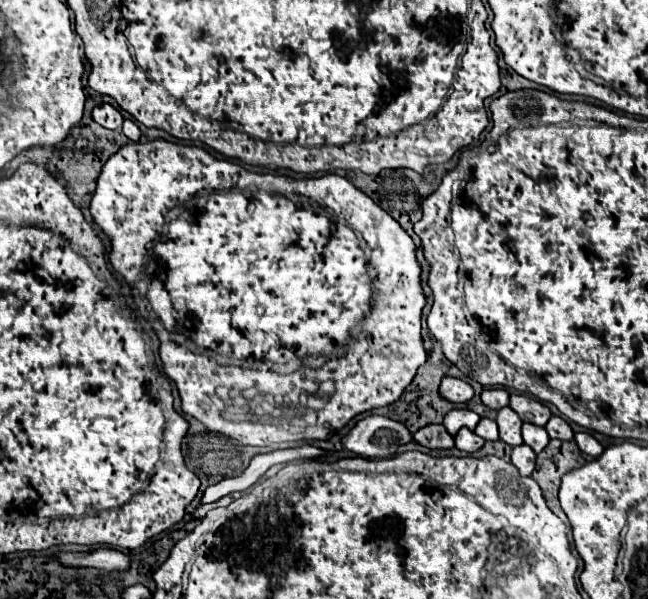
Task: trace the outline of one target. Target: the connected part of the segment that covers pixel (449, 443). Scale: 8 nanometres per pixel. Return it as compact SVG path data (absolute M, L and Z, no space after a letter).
M441 424L425 426L419 432L413 434L413 440L429 450L449 450L453 448L453 438L447 434L447 430L441 428Z

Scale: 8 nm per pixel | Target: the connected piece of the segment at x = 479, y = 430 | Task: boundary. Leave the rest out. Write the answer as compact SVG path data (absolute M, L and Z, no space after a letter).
M481 418L477 428L473 430L477 436L481 436L483 440L497 440L499 434L497 434L497 428L495 428L495 422L489 420L489 418Z

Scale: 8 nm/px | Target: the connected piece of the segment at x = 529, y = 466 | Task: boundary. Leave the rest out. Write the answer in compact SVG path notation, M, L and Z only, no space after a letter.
M525 444L515 446L511 454L511 462L517 466L521 476L531 476L535 468L535 452L531 452L531 448L527 448Z

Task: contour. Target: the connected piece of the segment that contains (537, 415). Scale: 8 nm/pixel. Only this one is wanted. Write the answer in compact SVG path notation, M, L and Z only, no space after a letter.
M511 394L511 400L509 400L509 406L511 410L517 412L517 416L523 420L523 422L529 422L529 424L539 424L539 426L545 426L547 420L551 418L551 412L545 404L541 404L539 400L533 400L525 394Z

